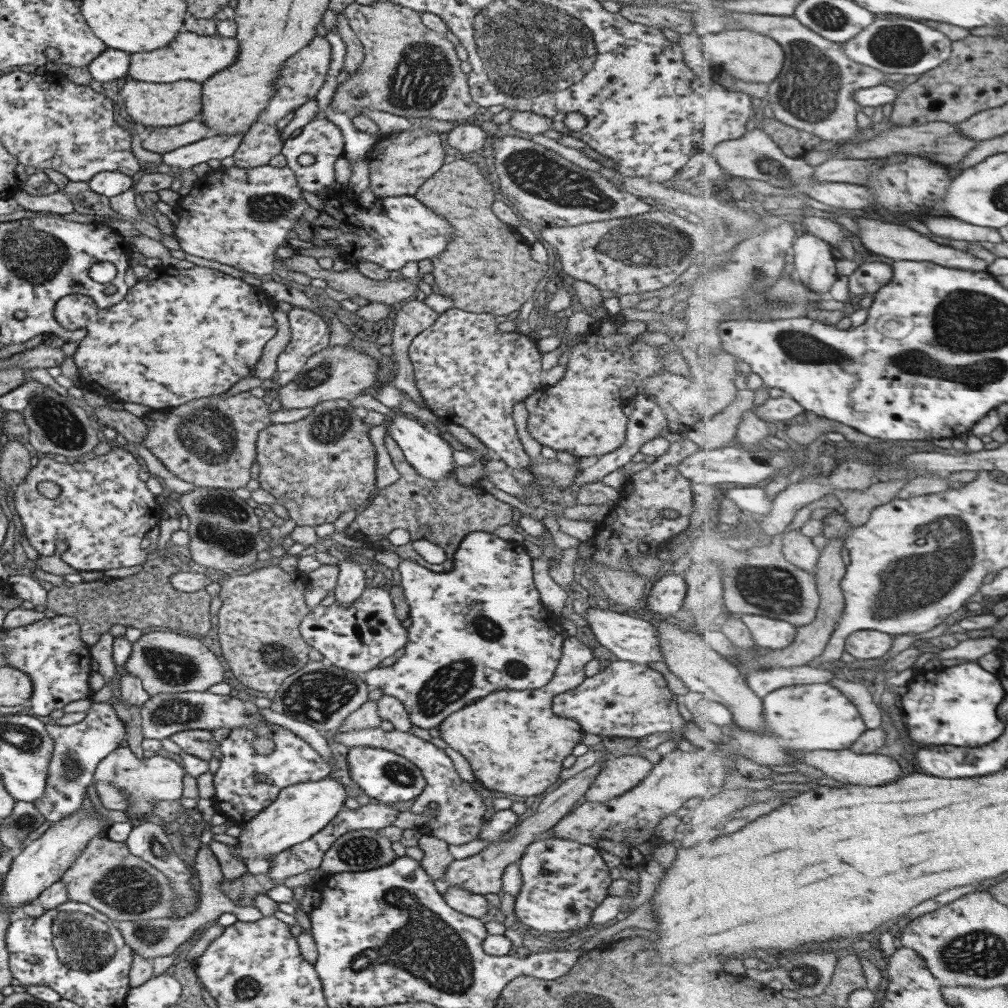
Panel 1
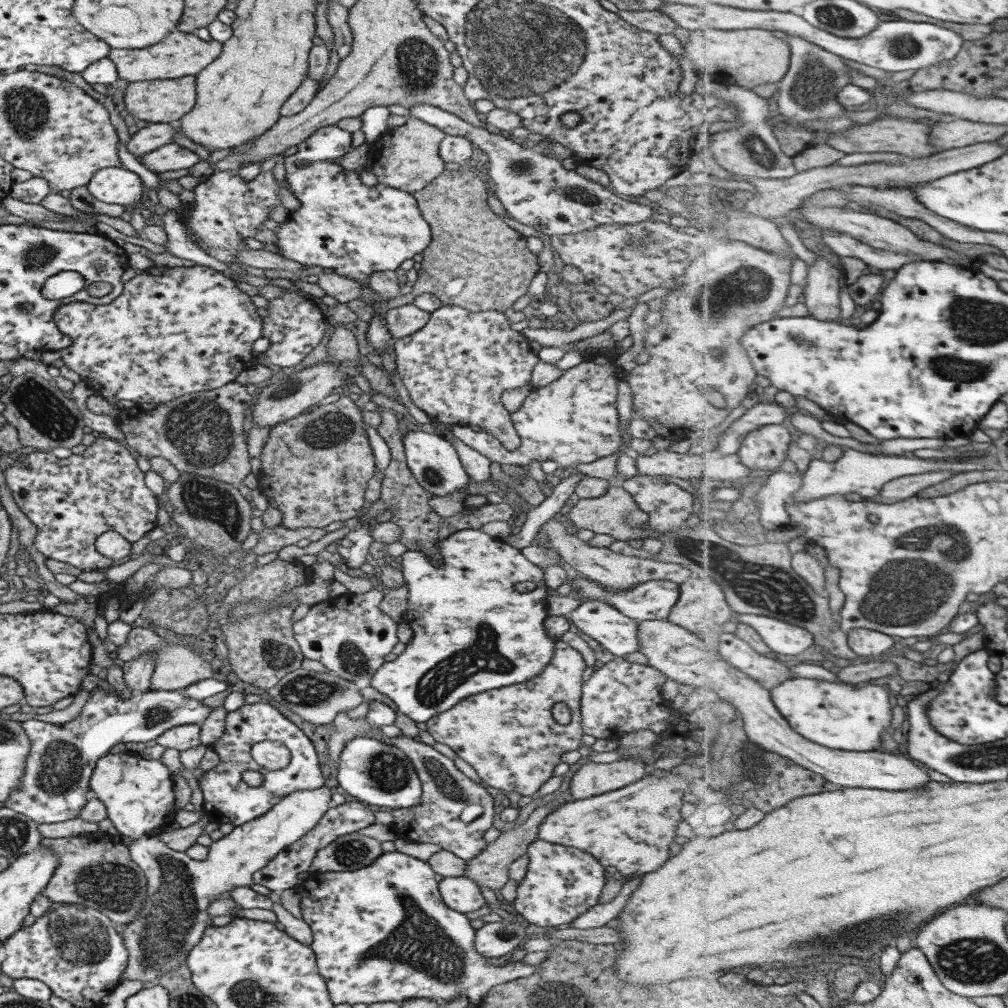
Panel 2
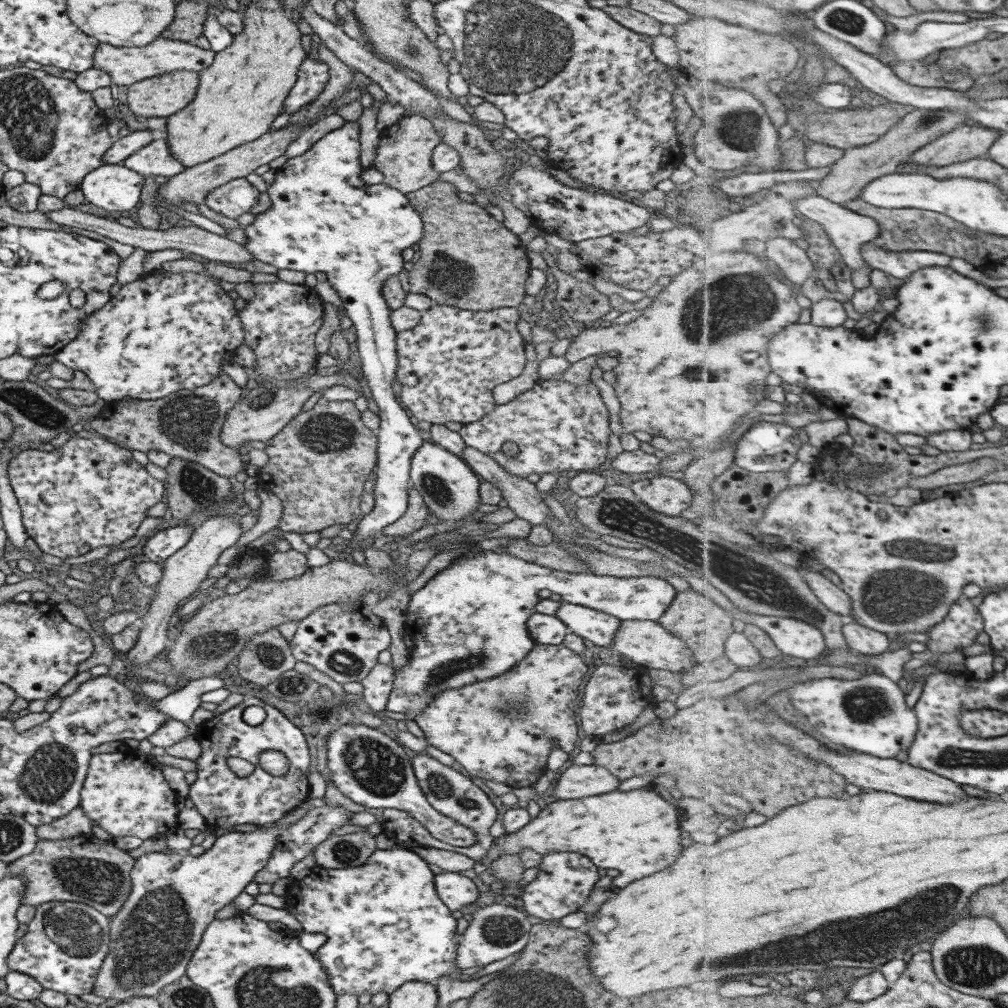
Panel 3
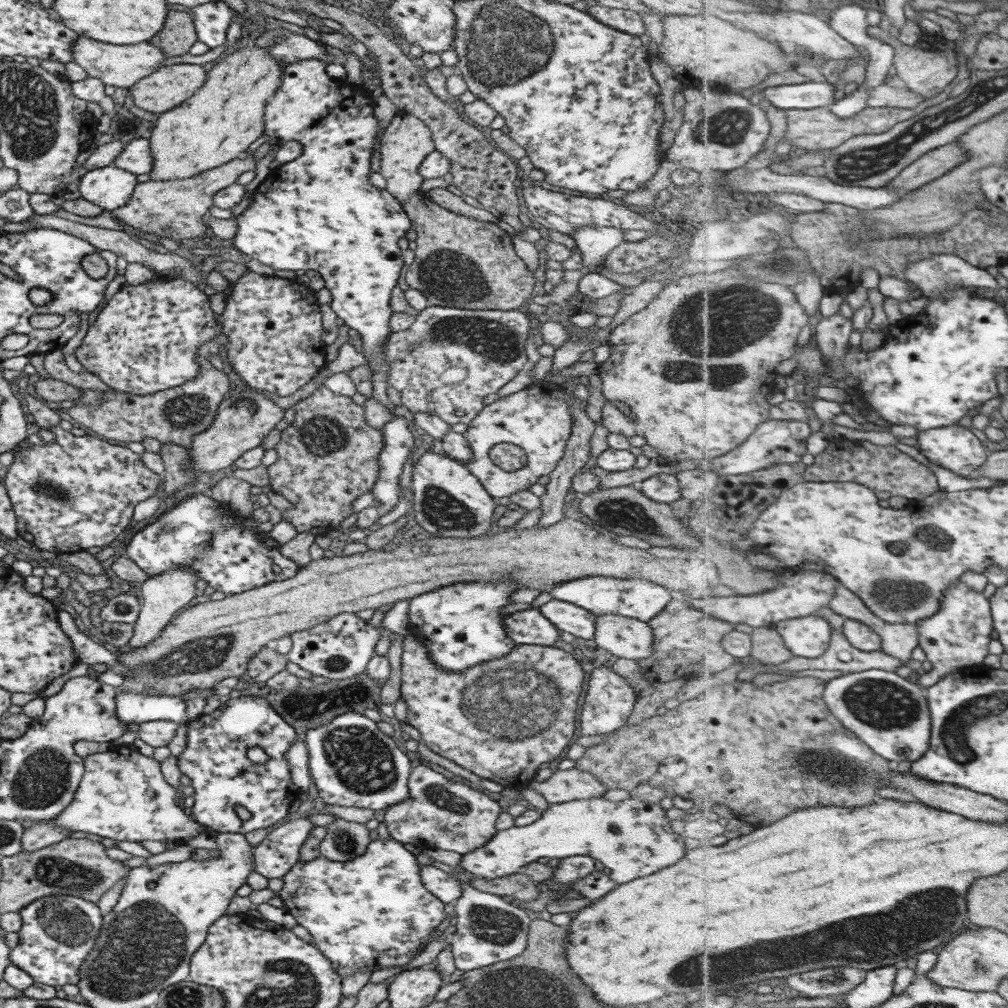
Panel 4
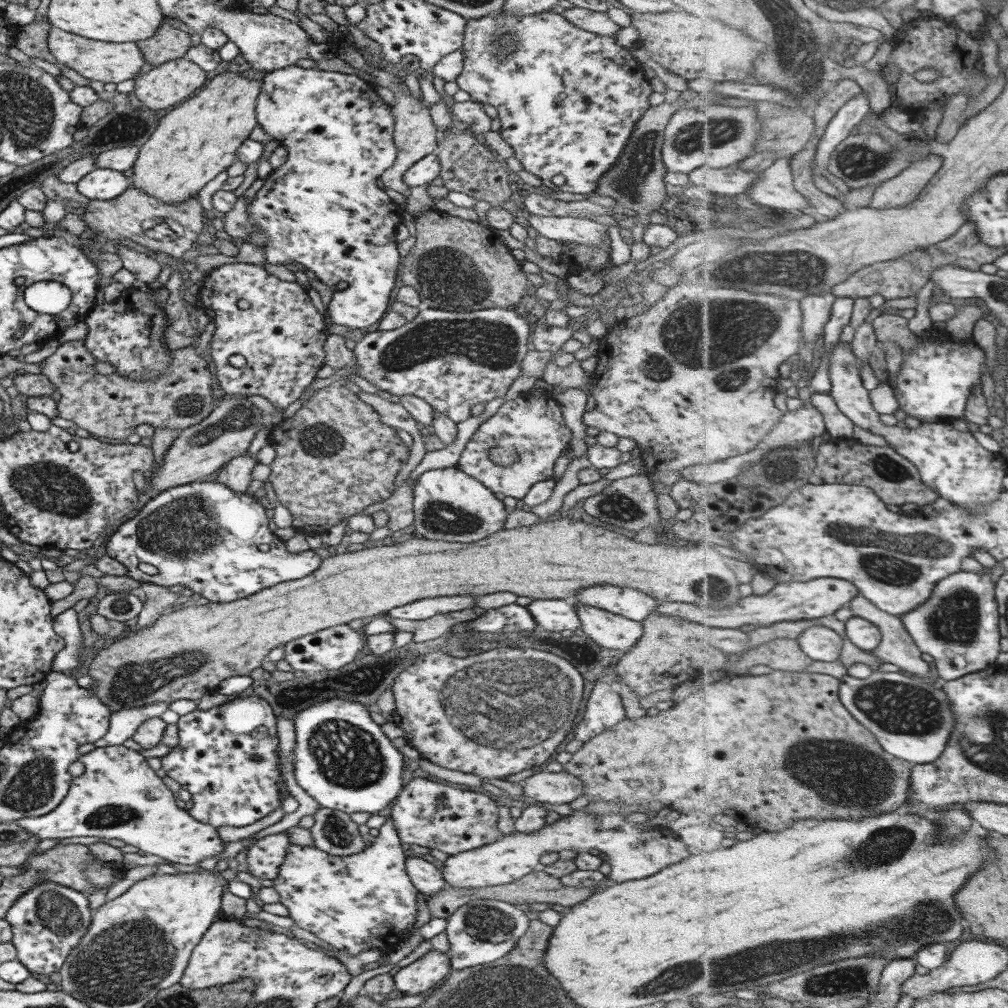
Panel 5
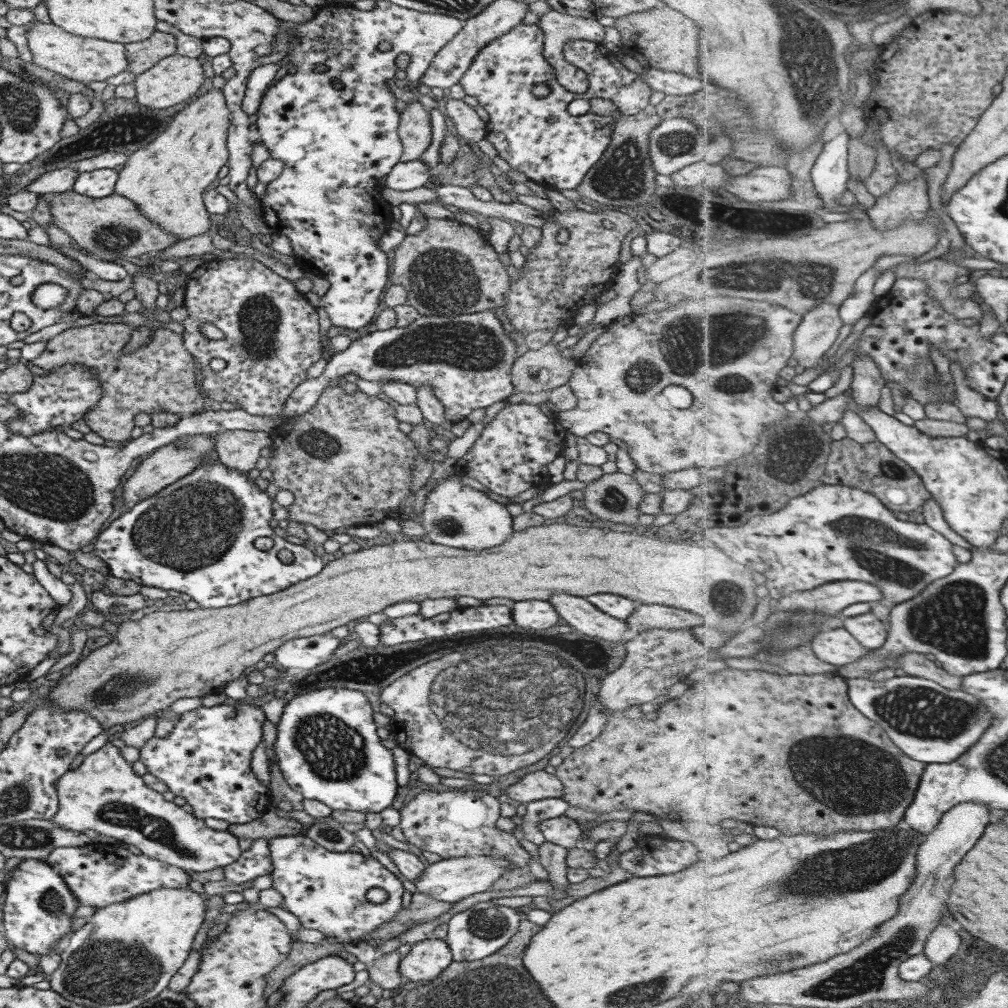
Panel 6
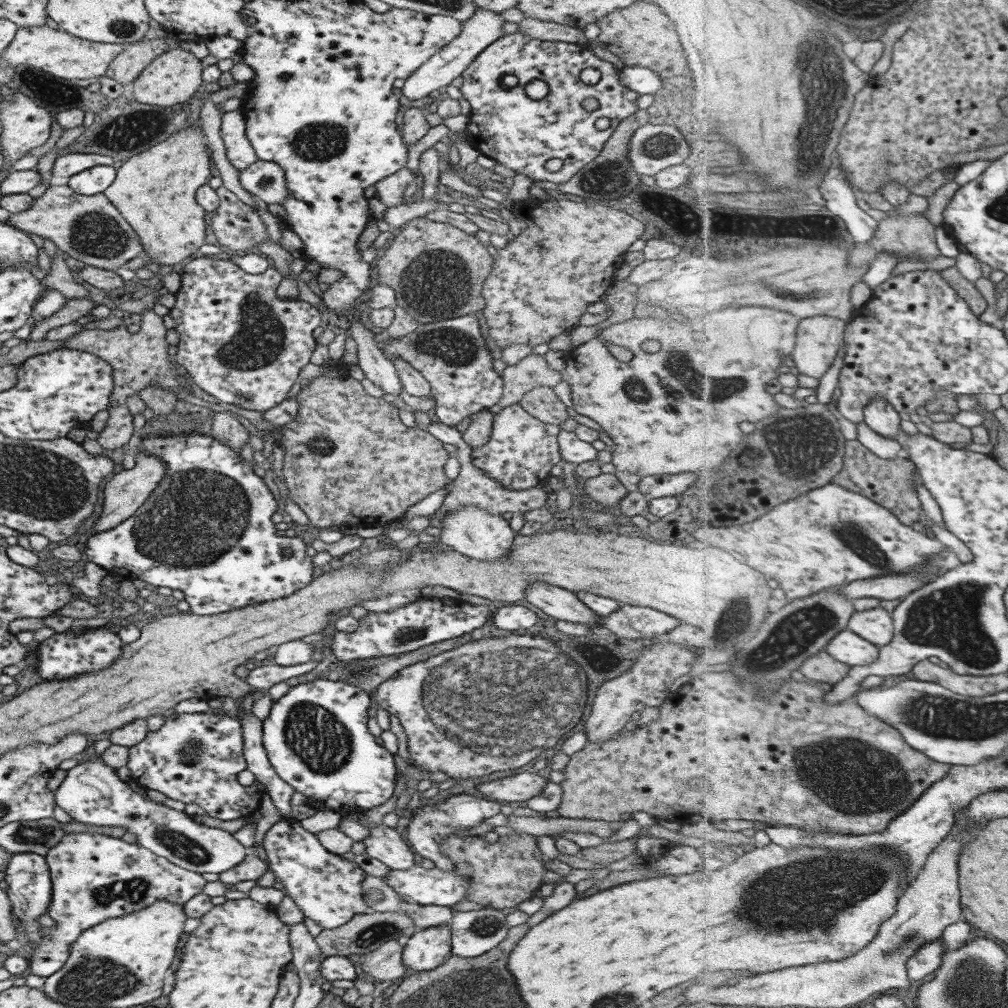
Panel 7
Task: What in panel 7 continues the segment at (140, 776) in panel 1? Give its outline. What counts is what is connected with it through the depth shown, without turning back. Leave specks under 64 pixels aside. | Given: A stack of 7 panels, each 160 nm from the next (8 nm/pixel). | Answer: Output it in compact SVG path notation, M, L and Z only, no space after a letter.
M100 755L94 759L78 764L68 771L55 794L55 801L70 818L90 824L90 826L124 828L126 832L135 834L144 848L154 854L167 858L177 867L204 874L214 872L220 874L240 864L248 853L248 849L234 836L220 828L208 828L188 816L163 803L152 803L145 795L130 789L117 775L117 770L105 765Z

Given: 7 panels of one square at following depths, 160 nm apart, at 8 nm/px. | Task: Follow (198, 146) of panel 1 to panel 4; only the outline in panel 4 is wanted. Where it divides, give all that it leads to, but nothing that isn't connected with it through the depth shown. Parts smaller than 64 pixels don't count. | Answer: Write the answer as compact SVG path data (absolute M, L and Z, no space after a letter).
M139 138L131 140L118 153L116 159L113 160L116 168L121 168L131 172L135 176L138 174L148 174L153 167L151 157L151 148L148 138Z

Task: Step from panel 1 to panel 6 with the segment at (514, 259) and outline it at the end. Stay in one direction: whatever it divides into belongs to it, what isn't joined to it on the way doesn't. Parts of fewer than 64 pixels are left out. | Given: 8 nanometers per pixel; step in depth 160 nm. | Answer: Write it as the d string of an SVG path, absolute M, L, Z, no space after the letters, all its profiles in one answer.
M428 219L428 226L413 237L406 237L406 240L394 252L394 264L390 267L390 285L402 286L408 292L407 304L413 306L421 316L458 316L462 314L476 313L487 309L496 308L504 304L504 296L510 292L510 282L512 282L507 270L503 266L498 252L490 245L490 242L482 236L479 230L464 225L453 219Z

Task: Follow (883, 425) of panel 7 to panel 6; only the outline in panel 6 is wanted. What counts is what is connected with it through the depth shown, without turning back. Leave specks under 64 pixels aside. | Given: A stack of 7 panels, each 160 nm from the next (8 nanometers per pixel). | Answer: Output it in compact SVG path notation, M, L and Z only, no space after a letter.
M862 356L855 360L854 366L853 398L857 404L861 405L861 408L880 406L887 380L878 362L870 356Z

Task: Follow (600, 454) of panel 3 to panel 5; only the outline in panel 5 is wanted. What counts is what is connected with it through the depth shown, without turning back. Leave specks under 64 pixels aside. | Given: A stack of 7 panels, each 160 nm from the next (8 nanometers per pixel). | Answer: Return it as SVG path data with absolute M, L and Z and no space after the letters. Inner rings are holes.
M527 393L514 400L504 401L498 411L478 427L466 443L456 466L500 497L524 499L533 484L554 475L554 463L560 452L569 448L572 437L572 431L565 423L553 393ZM497 446L513 448L517 461L510 466L495 463L490 458L490 451Z

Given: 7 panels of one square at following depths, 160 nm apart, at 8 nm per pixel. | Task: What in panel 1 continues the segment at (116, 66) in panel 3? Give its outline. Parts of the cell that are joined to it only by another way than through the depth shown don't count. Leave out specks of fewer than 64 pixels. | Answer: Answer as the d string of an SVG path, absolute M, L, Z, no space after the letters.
M192 32L178 34L172 44L158 48L154 52L130 54L128 74L133 80L147 83L173 83L176 80L192 80L202 84L210 76L229 67L239 53L238 40L216 34L214 36L196 36Z

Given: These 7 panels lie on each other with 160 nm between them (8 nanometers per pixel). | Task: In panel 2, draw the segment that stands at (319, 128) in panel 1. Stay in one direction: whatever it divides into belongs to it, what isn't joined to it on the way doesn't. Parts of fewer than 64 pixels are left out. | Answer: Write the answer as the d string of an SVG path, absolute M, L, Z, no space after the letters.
M337 125L325 126L324 128L318 129L314 134L311 134L304 142L301 142L297 146L297 153L284 157L285 166L285 180L288 183L289 190L298 198L300 201L300 208L298 210L290 211L289 217L285 222L280 224L280 228L276 230L276 245L278 246L278 254L282 257L298 262L299 264L306 266L322 266L324 268L334 269L334 273L340 277L348 277L362 285L368 283L368 277L372 273L385 272L385 271L396 271L399 266L405 260L412 259L416 254L423 254L423 252L430 246L432 242L431 227L428 222L424 220L420 209L418 209L417 200L412 196L412 193L404 192L398 189L392 189L378 183L373 187L366 186L362 183L359 174L356 171L344 169L335 160L338 160L340 156L344 156L348 151L351 150L351 144L353 141L353 133L348 132L346 129L342 129Z

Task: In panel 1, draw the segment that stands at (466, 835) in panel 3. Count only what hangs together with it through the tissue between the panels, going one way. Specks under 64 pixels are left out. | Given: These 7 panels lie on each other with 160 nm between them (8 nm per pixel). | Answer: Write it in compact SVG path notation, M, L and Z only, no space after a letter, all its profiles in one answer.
M353 746L346 754L350 778L364 790L370 798L376 798L380 803L396 804L414 800L426 786L422 772L410 760L406 760L394 752L381 748Z

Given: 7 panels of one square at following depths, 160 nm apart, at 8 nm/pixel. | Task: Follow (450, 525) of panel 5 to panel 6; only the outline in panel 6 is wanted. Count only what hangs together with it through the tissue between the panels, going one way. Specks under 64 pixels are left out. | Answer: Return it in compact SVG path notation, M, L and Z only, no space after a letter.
M458 473L437 482L426 494L420 523L426 529L425 539L432 543L462 548L484 550L502 544L513 533L513 516L506 505L491 500L482 491L462 484Z

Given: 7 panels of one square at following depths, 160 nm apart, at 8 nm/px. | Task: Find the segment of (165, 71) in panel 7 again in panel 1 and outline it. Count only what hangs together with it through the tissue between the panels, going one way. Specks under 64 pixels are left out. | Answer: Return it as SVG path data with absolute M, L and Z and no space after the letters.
M138 80L128 81L122 88L128 114L137 123L154 127L169 127L198 119L202 108L201 84L190 80L173 83L147 83Z

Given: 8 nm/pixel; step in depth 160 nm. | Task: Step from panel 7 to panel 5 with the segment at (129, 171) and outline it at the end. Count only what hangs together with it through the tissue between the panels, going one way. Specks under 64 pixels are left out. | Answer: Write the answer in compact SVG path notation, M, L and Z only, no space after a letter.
M242 72L225 73L210 77L208 83L200 88L192 97L170 108L160 119L160 124L150 138L139 148L137 159L132 167L132 177L128 179L130 186L153 196L166 204L177 204L198 192L220 172L237 160L237 150L256 127L255 108L258 95L261 93L262 80L248 79Z

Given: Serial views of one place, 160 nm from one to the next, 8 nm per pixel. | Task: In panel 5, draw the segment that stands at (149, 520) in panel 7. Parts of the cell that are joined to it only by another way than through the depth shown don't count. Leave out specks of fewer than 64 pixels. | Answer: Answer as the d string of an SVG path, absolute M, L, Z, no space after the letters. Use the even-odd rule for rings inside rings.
M200 480L170 488L169 490L160 492L160 494L155 498L151 498L143 504L142 508L137 509L138 511L134 518L123 522L117 529L115 529L113 532L114 535L111 536L109 542L106 544L106 554L115 558L120 562L120 564L123 564L127 568L127 576L137 580L138 582L148 582L166 587L180 584L180 586L190 588L192 592L200 594L200 596L203 596L204 598L208 598L209 602L218 603L234 602L235 600L246 598L256 592L260 592L264 588L270 588L271 586L290 580L298 580L304 578L304 576L312 574L323 561L320 555L312 549L299 553L288 552L288 550L286 550L286 543L270 531L270 528L268 527L269 518L266 517L266 509L256 500L257 498L254 495L232 492L228 486L224 486L220 481L207 482L205 480ZM142 562L156 566L159 573L154 575L143 573L138 569L138 564L142 564Z

